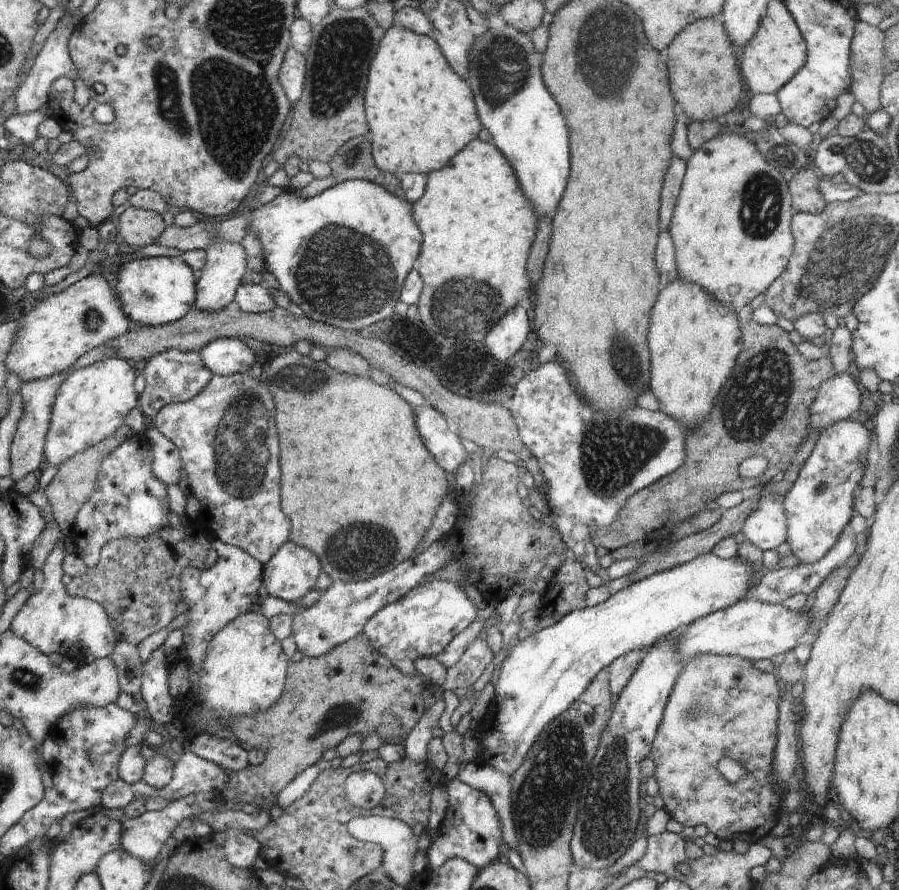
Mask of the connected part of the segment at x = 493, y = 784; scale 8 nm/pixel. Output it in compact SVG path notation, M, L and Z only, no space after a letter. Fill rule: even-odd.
M478 760L469 762L463 770L459 770L456 778L464 784L477 788L488 795L497 810L503 841L518 852L517 836L511 815L511 776L489 764L480 764Z

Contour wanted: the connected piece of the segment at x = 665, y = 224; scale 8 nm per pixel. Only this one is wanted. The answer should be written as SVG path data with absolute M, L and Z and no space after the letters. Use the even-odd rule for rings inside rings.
M675 155L671 158L670 166L665 174L661 190L661 203L659 206L659 230L669 229L671 218L678 195L681 191L683 178L686 172L686 162Z

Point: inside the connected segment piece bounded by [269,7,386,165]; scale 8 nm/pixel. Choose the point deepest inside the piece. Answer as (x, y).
(331, 110)

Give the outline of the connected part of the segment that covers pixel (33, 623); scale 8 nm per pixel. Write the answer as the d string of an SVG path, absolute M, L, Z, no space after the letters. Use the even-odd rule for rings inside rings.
M58 542L41 568L44 587L40 592L31 591L26 604L12 619L10 630L47 655L58 652L79 660L80 656L84 657L86 652L90 652L97 659L109 657L118 641L114 629L101 604L67 593L66 586L62 583L65 574L62 561L66 555L63 544Z

